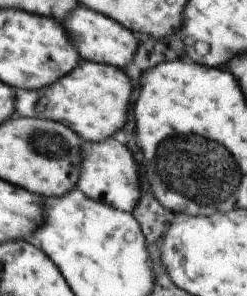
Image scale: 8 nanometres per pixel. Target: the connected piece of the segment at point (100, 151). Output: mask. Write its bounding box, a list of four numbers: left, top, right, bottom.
[76,137,142,213]

